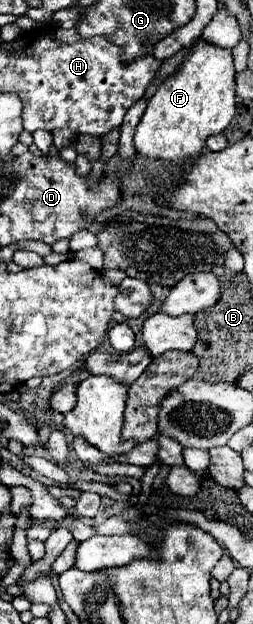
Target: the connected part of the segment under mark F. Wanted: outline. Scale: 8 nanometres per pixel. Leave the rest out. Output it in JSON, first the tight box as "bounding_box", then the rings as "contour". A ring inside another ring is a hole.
{"bounding_box":[133,38,237,164],"contour":[[[197,38],[193,44],[195,44],[195,50],[191,52],[191,56],[185,58],[185,64],[181,66],[181,70],[175,76],[169,76],[157,88],[157,92],[149,100],[149,106],[147,106],[141,122],[135,128],[135,136],[133,136],[135,150],[143,158],[153,158],[163,164],[181,164],[185,160],[197,158],[205,148],[205,140],[213,134],[223,132],[229,126],[229,122],[237,116],[235,68],[233,68],[231,50],[219,48],[201,38]]]}

